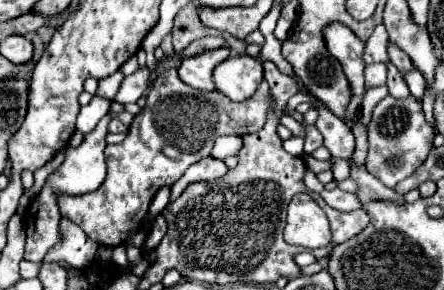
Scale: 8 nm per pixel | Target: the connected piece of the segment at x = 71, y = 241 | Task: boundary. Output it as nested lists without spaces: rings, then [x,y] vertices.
[[[62,216],[60,220],[60,232],[62,242],[58,242],[54,248],[48,250],[48,262],[66,262],[74,268],[90,266],[90,262],[96,256],[98,244],[92,242],[80,226],[76,226],[72,220]]]

